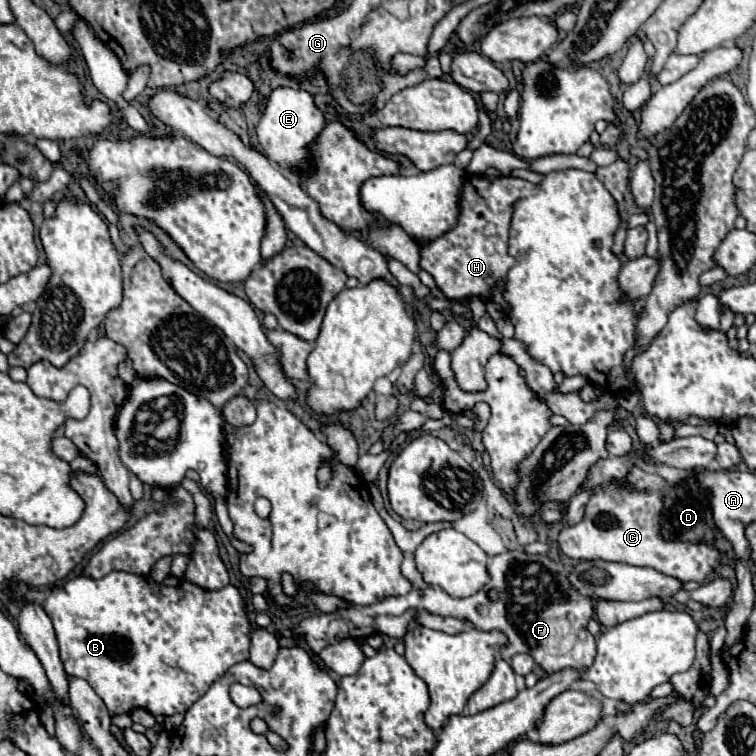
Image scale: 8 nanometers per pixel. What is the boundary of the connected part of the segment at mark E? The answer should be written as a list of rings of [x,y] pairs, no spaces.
[[[277,87],[267,97],[265,111],[261,113],[257,125],[259,145],[265,149],[267,157],[279,163],[283,169],[303,167],[309,161],[309,145],[325,127],[325,117],[315,105],[315,99],[309,91],[299,87]]]

